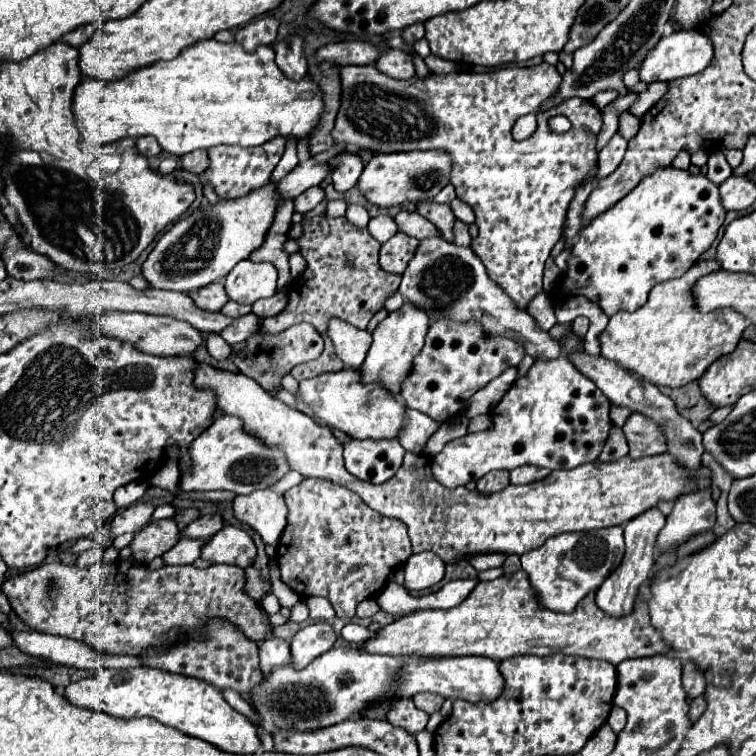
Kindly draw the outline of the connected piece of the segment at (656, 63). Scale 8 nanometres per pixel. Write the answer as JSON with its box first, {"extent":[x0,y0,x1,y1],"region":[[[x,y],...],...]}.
{"extent":[639,29,713,83],"region":[[[697,29],[689,31],[675,31],[667,37],[661,37],[659,43],[649,51],[649,55],[639,63],[639,81],[653,83],[653,81],[673,81],[679,77],[689,77],[701,73],[713,57],[713,45],[705,35],[699,35]]]}

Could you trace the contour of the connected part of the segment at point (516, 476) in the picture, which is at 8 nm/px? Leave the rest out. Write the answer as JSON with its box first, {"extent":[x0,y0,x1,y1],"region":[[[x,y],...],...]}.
{"extent":[511,465,549,485],"region":[[[523,465],[523,467],[517,467],[511,471],[511,483],[513,485],[525,485],[525,483],[539,481],[547,475],[549,475],[549,469],[541,469],[535,465]]]}

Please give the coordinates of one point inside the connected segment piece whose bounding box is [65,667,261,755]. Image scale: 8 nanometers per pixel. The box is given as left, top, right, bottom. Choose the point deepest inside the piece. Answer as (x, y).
(195, 708)

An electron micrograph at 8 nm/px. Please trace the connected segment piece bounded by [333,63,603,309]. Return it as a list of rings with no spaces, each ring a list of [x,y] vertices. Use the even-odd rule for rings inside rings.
[[[541,63],[535,67],[501,67],[495,71],[487,71],[487,73],[453,73],[453,75],[429,75],[427,79],[419,79],[413,77],[409,81],[397,81],[391,79],[387,75],[383,75],[377,67],[357,67],[357,65],[347,65],[341,67],[341,81],[343,81],[343,97],[341,97],[341,109],[335,121],[335,129],[333,129],[333,139],[335,143],[347,143],[349,147],[365,147],[365,149],[373,149],[373,151],[383,151],[383,153],[399,153],[399,151],[415,151],[415,149],[437,149],[443,147],[447,149],[447,153],[453,157],[453,171],[451,171],[451,183],[457,191],[457,199],[461,199],[463,203],[467,203],[477,217],[477,227],[479,227],[479,237],[473,239],[471,249],[477,253],[477,257],[483,261],[487,275],[517,303],[517,307],[525,309],[525,305],[543,289],[543,267],[545,261],[551,253],[551,249],[555,247],[555,243],[561,239],[561,229],[567,217],[567,209],[569,203],[573,201],[575,189],[585,181],[585,179],[595,179],[597,177],[597,133],[601,131],[601,113],[599,109],[591,103],[591,101],[583,101],[583,99],[569,99],[563,105],[549,109],[549,111],[539,111],[539,105],[549,99],[553,93],[557,93],[557,87],[561,83],[561,75],[555,71],[553,65],[549,63]],[[527,113],[535,113],[537,117],[537,131],[527,139],[527,141],[515,141],[511,137],[511,127],[513,123]],[[555,115],[565,115],[571,121],[571,129],[567,133],[551,133],[549,129],[549,119]]]

